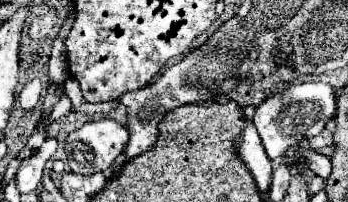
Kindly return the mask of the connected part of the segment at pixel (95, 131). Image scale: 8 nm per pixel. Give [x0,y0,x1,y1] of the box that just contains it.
[65,118,129,174]

